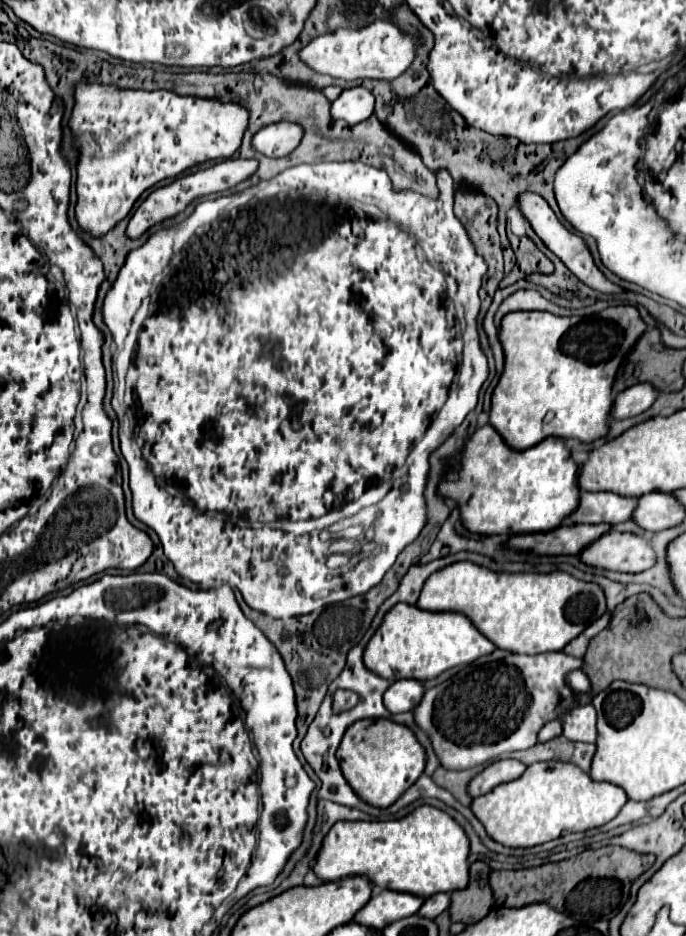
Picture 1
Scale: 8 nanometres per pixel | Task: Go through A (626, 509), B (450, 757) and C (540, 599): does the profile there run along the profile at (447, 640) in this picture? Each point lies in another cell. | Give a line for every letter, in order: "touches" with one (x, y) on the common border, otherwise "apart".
A: apart
B: touches (468, 663)
C: touches (464, 616)

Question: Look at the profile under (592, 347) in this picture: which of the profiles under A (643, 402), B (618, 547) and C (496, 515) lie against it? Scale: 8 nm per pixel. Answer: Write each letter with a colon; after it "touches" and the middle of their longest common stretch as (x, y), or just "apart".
A: touches (611, 408)
B: apart
C: touches (515, 448)

